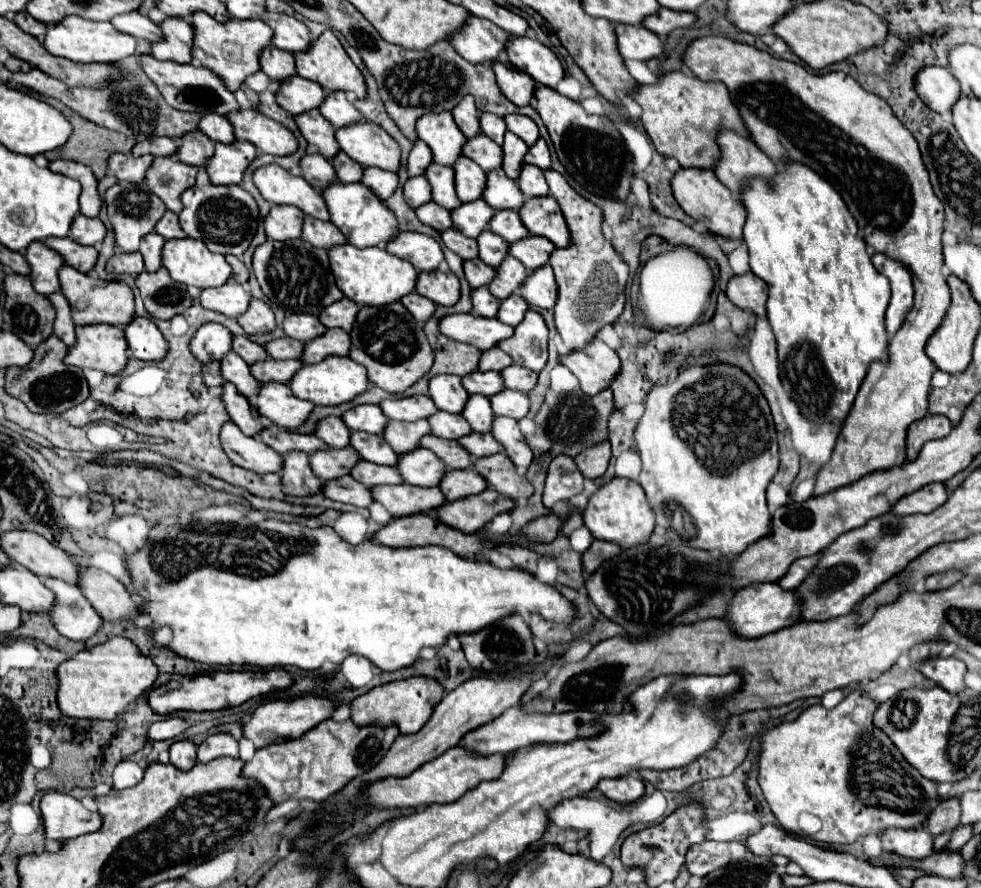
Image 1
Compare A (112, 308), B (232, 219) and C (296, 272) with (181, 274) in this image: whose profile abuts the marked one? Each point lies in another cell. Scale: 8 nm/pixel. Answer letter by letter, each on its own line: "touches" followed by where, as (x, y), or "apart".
A: apart
B: touches (205, 245)
C: apart

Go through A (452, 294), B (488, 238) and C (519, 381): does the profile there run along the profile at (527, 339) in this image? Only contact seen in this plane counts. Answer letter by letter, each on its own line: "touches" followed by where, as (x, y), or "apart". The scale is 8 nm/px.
A: apart
B: apart
C: touches (525, 367)

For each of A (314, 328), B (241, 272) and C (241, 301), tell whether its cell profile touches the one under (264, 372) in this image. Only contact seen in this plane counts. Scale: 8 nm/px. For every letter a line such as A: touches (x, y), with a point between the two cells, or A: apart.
A: apart
B: apart
C: apart

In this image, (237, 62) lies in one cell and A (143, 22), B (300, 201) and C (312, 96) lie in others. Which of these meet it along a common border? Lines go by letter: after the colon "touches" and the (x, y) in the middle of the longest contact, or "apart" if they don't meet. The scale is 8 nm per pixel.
A: apart
B: apart
C: apart

